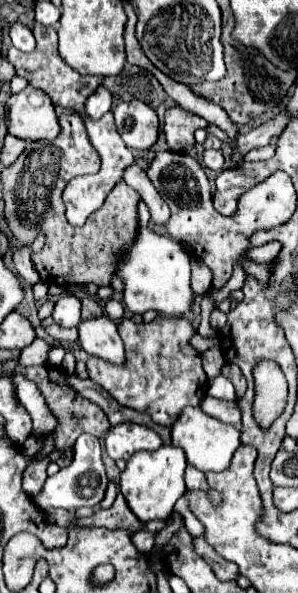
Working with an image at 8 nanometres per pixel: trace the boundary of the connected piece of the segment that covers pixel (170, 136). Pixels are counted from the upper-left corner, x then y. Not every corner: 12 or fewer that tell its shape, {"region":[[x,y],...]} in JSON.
{"region":[[180,107],[168,109],[164,135],[170,151],[190,153],[194,131],[208,121]]}

